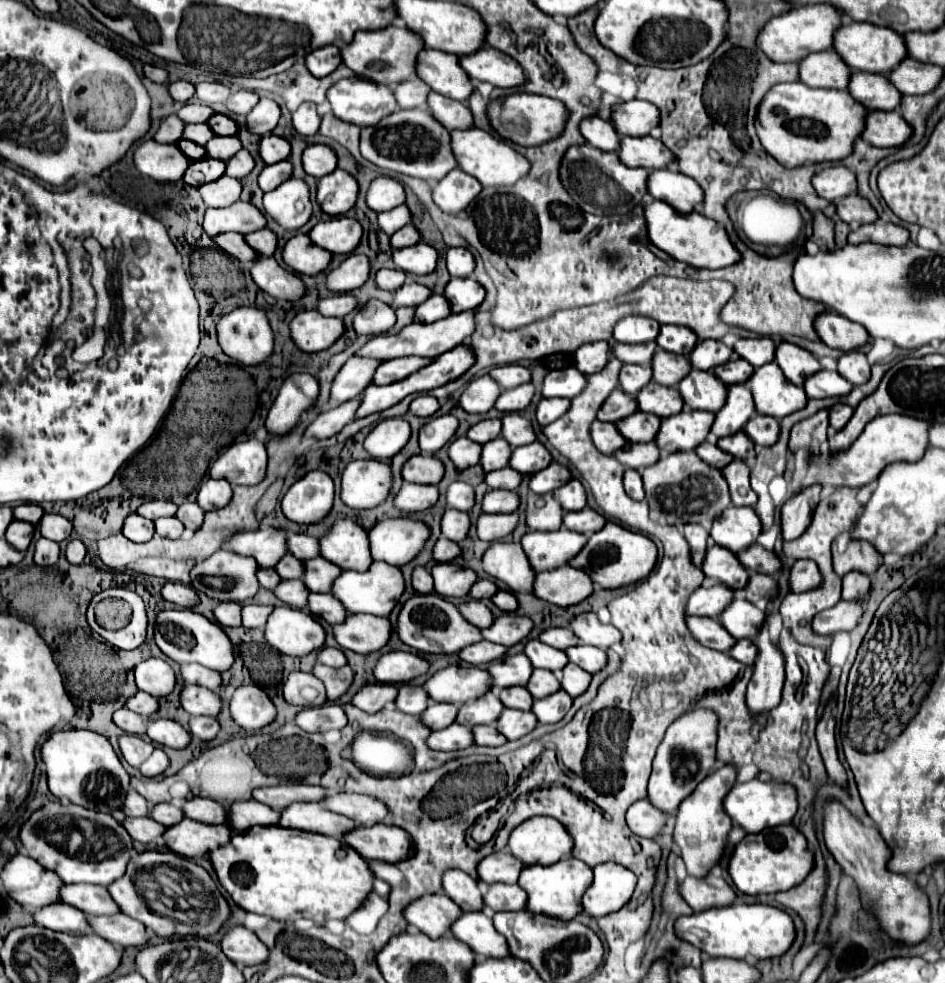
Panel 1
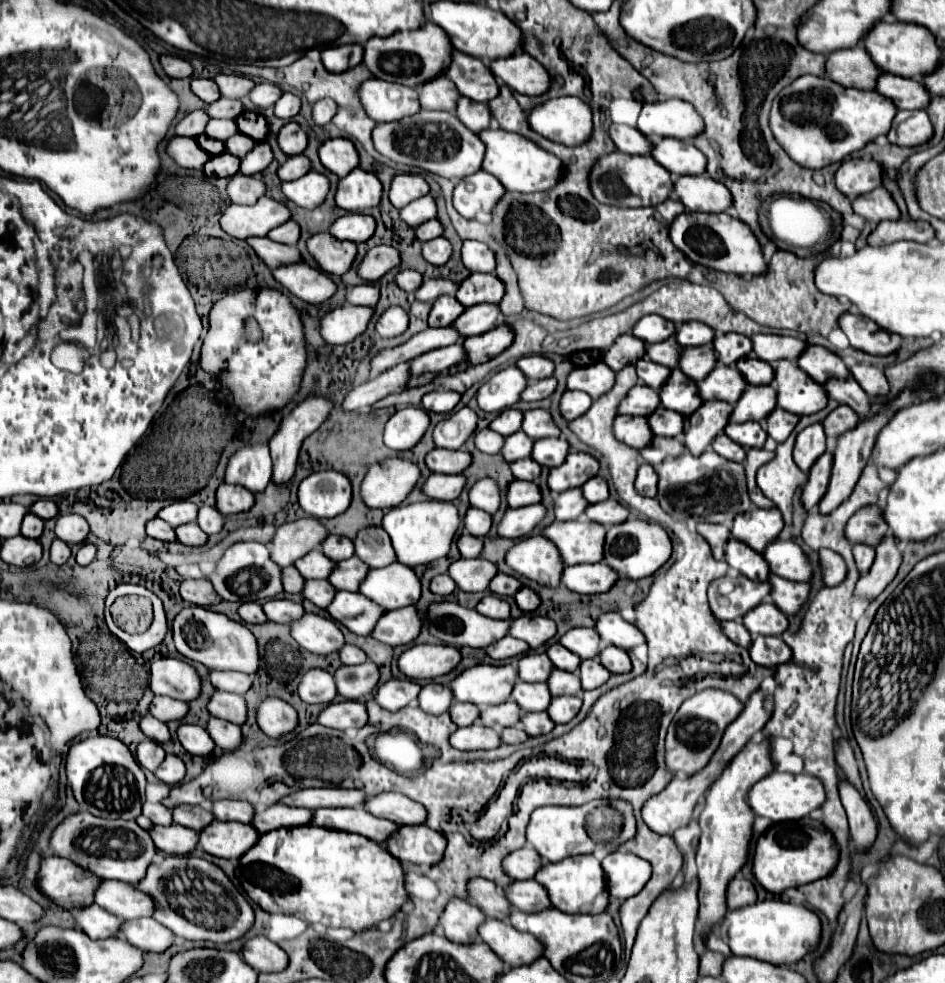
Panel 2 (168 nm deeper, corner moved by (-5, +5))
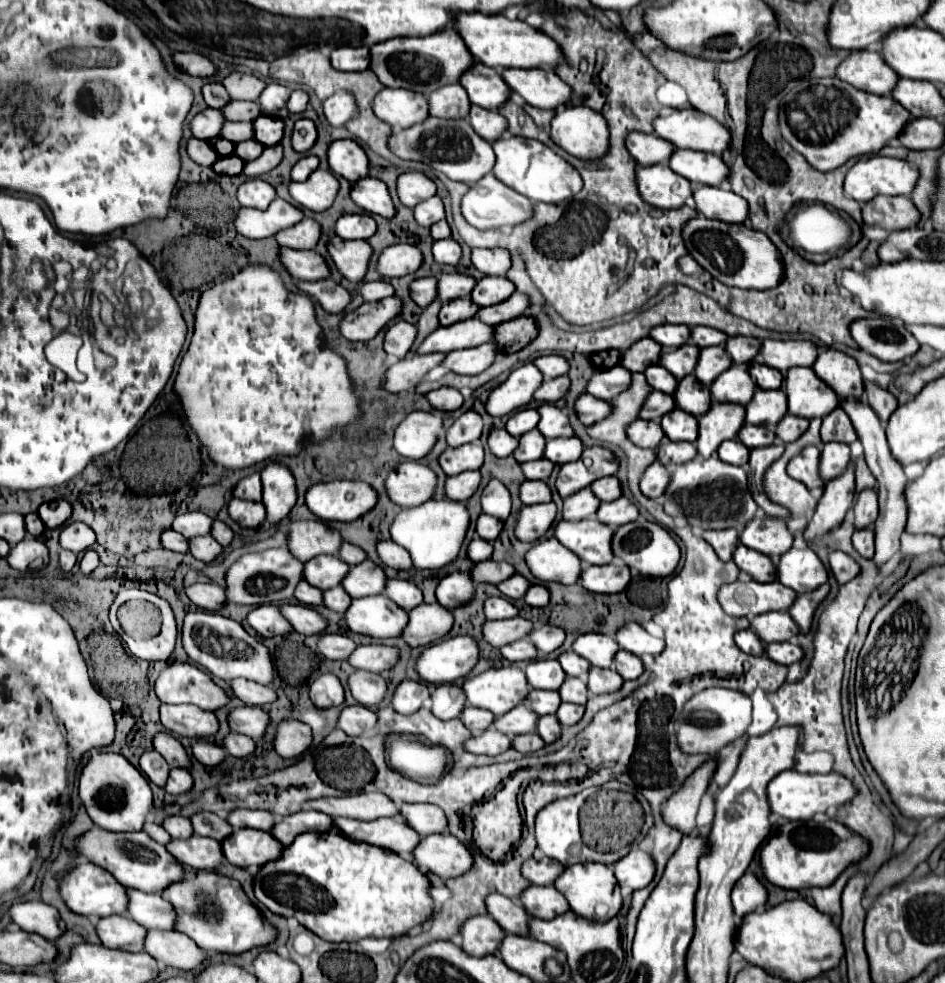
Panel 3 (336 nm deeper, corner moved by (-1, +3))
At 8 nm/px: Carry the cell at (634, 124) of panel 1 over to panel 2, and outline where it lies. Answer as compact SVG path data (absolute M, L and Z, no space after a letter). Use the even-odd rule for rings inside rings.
M673 98L657 104L647 102L641 108L637 128L649 138L671 136L677 140L693 140L705 130L705 122L689 102Z

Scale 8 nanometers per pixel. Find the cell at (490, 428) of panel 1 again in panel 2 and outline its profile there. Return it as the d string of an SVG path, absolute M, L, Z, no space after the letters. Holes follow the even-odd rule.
M509 408L509 410L503 410L493 422L491 422L491 430L503 434L503 436L511 436L513 432L517 432L521 428L521 422L523 422L523 412L521 410L515 410L515 408Z

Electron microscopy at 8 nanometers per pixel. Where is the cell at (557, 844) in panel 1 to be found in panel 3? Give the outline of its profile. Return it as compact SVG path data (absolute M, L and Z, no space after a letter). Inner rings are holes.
M592 787L587 788L577 794L577 796L569 796L569 798L561 798L561 800L555 800L551 802L549 806L545 806L539 814L537 814L537 820L535 820L535 840L537 840L537 848L557 860L561 866L571 866L571 864L577 864L577 862L601 862L601 864L613 864L621 852L625 854L625 850L619 850L619 852L597 852L597 850L591 850L589 846L585 846L585 842L581 840L581 832L579 832L579 808L585 804L587 796L593 792Z

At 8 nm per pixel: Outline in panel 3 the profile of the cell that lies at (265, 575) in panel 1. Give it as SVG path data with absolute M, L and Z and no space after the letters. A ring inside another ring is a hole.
M301 580L301 584L297 584L297 588L295 588L295 598L301 604L315 606L315 604L321 604L321 590L315 588L315 586L311 586L309 582Z

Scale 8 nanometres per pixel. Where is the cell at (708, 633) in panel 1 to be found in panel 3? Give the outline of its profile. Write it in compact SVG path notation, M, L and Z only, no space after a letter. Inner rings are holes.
M751 628L739 630L739 632L735 634L735 642L737 642L737 646L739 646L743 652L753 654L753 656L763 654L763 648L765 648L765 646L761 644L761 640L755 636L755 632L753 632Z

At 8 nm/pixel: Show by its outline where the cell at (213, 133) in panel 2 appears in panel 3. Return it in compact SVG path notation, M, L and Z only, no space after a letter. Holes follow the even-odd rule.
M225 122L219 136L233 142L233 144L243 142L243 140L251 140L253 138L253 124L251 122Z

